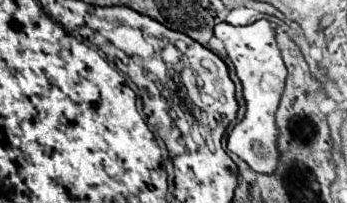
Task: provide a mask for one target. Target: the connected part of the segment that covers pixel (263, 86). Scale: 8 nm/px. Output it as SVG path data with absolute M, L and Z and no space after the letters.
M260 18L248 26L232 26L228 22L220 22L214 26L214 34L224 42L226 54L236 66L236 76L242 82L246 98L246 116L228 134L228 150L240 156L254 172L274 174L280 160L276 142L280 132L274 114L278 110L286 80L286 66L276 44L276 30L270 20Z

